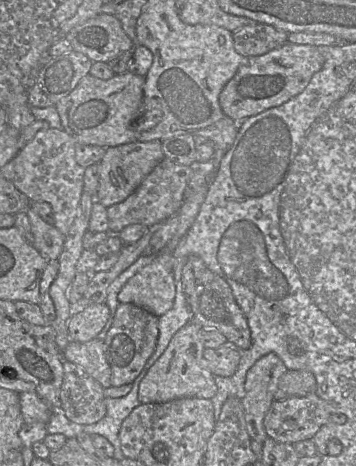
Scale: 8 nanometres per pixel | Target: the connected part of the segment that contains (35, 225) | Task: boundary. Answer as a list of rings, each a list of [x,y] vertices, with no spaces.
[[[31,207],[26,210],[32,234],[33,246],[48,260],[58,260],[65,236],[53,224],[45,222]]]

